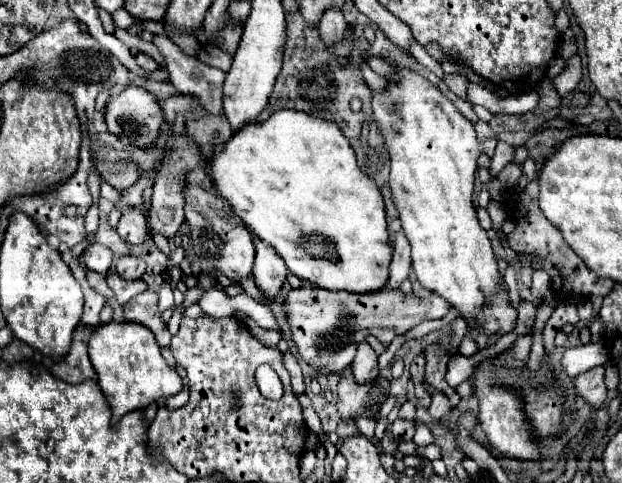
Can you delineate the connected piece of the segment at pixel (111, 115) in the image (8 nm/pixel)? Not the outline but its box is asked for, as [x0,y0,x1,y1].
[106,85,166,149]

